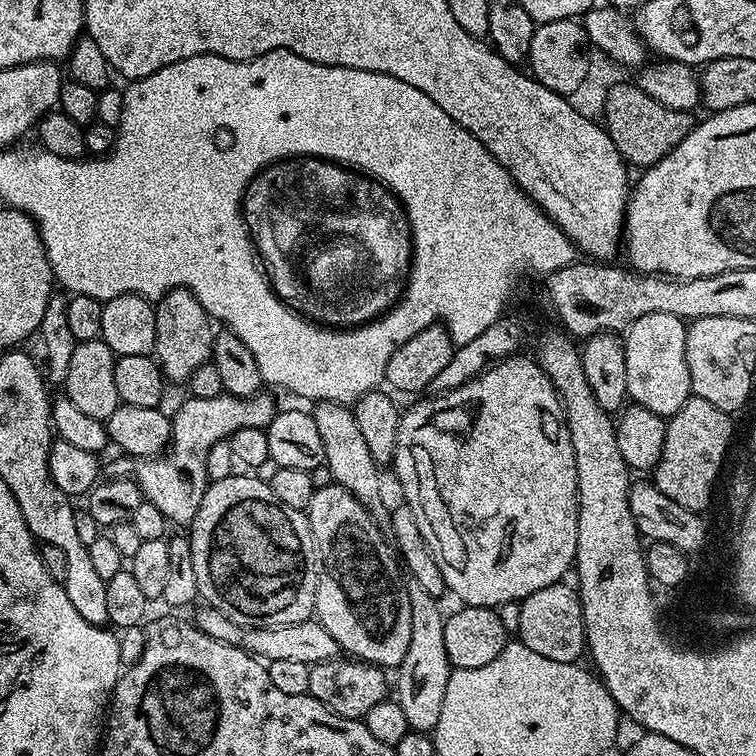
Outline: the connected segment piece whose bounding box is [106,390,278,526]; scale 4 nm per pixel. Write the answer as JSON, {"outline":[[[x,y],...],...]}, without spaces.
{"outline":[[[261,390],[255,396],[229,396],[221,394],[214,398],[198,398],[189,395],[171,413],[172,440],[166,451],[151,458],[117,455],[117,460],[106,464],[109,477],[127,476],[136,481],[145,500],[149,500],[173,525],[191,525],[198,514],[200,503],[208,489],[209,479],[206,474],[206,454],[214,442],[231,438],[243,428],[267,429],[277,414],[278,405]]]}

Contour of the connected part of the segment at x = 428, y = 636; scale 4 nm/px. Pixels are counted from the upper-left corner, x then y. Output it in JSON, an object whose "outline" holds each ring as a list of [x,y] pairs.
{"outline":[[[414,579],[406,582],[410,594],[410,643],[406,655],[396,669],[397,680],[394,680],[394,694],[405,711],[408,727],[411,731],[431,733],[435,731],[439,715],[442,714],[442,703],[446,696],[446,685],[449,682],[451,664],[446,654],[444,621],[435,596],[429,596]]]}

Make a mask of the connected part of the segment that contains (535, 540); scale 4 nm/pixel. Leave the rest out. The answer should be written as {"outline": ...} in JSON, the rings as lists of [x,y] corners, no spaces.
{"outline":[[[517,354],[507,360],[484,369],[479,376],[470,382],[458,386],[449,392],[432,394],[429,400],[420,400],[413,408],[404,408],[398,426],[398,442],[394,446],[394,458],[391,471],[396,471],[396,480],[404,491],[403,503],[414,510],[414,519],[418,522],[418,530],[422,530],[422,538],[426,538],[426,546],[434,554],[438,562],[438,570],[442,570],[444,587],[449,593],[460,599],[461,605],[469,608],[499,609],[506,602],[519,602],[526,599],[534,590],[542,590],[545,586],[559,584],[569,575],[576,562],[576,543],[578,542],[578,478],[574,466],[574,446],[570,442],[570,430],[564,417],[564,404],[556,393],[556,387],[550,378],[541,370],[535,359]]]}

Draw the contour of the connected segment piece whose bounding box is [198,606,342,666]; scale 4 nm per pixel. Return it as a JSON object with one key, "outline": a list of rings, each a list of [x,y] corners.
{"outline":[[[207,606],[201,607],[201,609],[198,627],[205,634],[210,638],[218,638],[218,642],[238,644],[245,652],[251,652],[253,656],[264,662],[287,660],[311,666],[327,660],[335,660],[342,652],[338,642],[334,642],[334,638],[330,638],[328,631],[315,618],[273,628],[243,628],[238,626],[238,622],[230,622],[230,618],[226,618],[226,614],[222,614],[218,610]]]}

